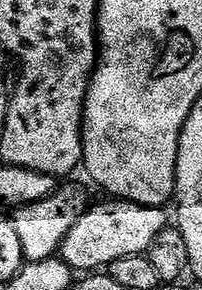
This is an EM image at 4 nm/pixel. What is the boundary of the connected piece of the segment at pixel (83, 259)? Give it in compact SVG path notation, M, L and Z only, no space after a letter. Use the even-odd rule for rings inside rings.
M105 200L98 206L90 205L75 228L67 232L67 240L63 240L59 257L65 261L74 272L97 272L107 268L115 260L123 256L145 254L151 248L155 236L163 232L171 222L160 206L141 206L138 202L124 200Z

